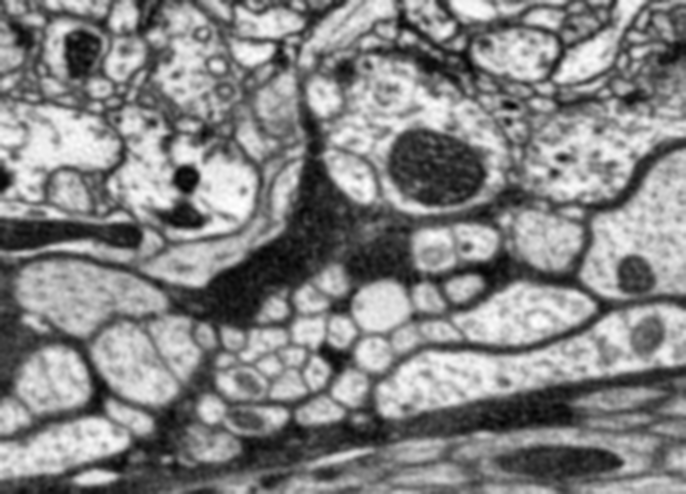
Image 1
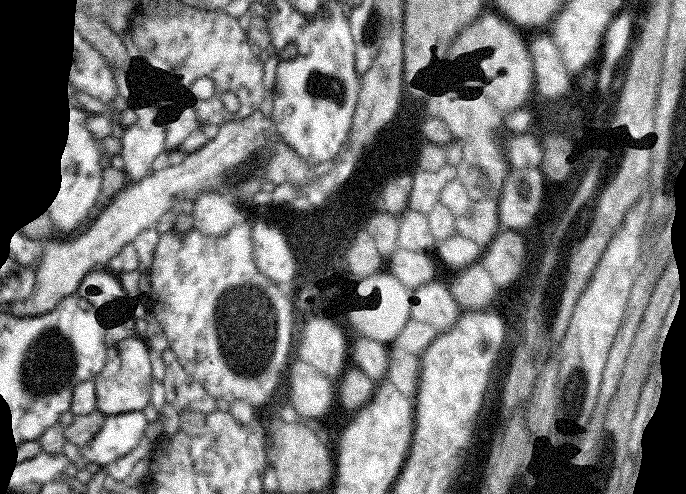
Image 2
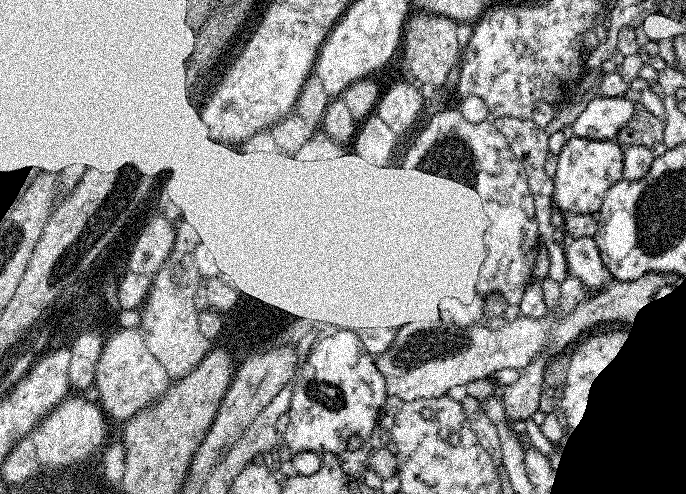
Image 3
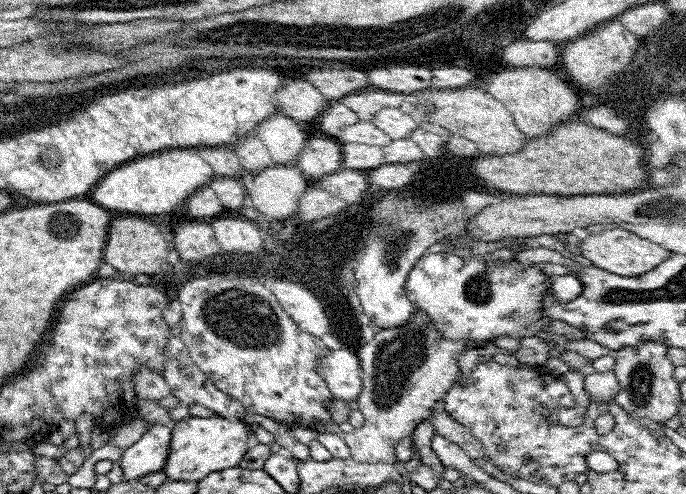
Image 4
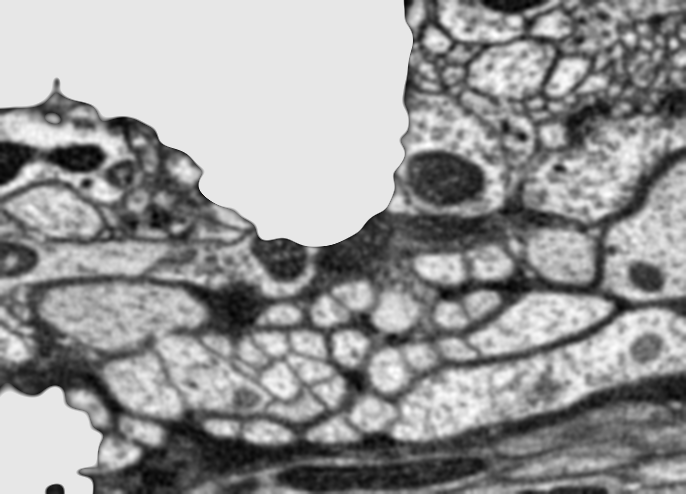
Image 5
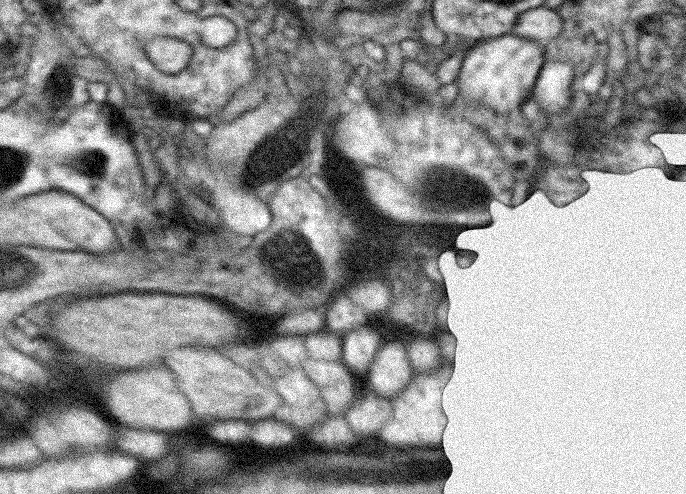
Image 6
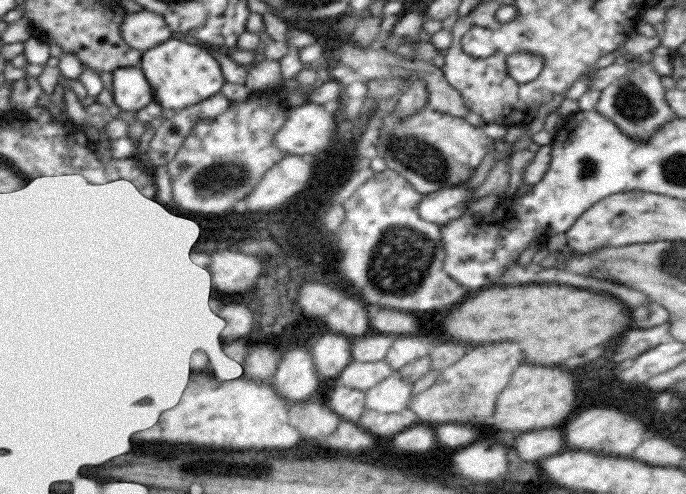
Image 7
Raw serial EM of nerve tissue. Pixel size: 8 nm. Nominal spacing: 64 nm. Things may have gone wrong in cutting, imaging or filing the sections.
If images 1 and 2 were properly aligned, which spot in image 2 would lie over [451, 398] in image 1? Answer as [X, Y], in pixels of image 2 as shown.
[468, 386]

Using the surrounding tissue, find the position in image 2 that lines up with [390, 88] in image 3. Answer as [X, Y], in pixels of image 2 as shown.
[334, 411]

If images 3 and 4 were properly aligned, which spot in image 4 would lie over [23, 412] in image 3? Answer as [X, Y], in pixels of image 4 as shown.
[599, 10]

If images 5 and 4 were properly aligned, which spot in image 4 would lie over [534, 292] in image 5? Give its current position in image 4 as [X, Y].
[160, 208]

